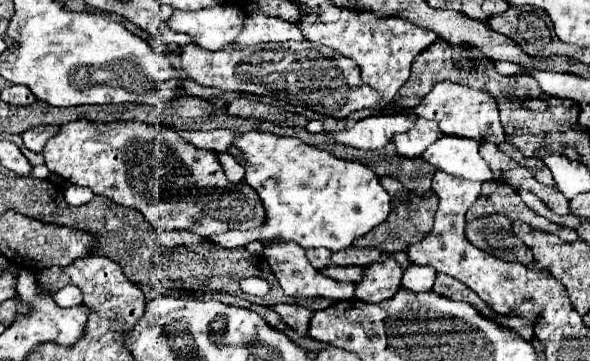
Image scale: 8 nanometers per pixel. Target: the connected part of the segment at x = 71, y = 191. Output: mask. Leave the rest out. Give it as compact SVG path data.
M67 185L67 205L79 207L79 205L89 203L91 199L93 199L91 189L83 189L83 187L77 187L77 185Z

